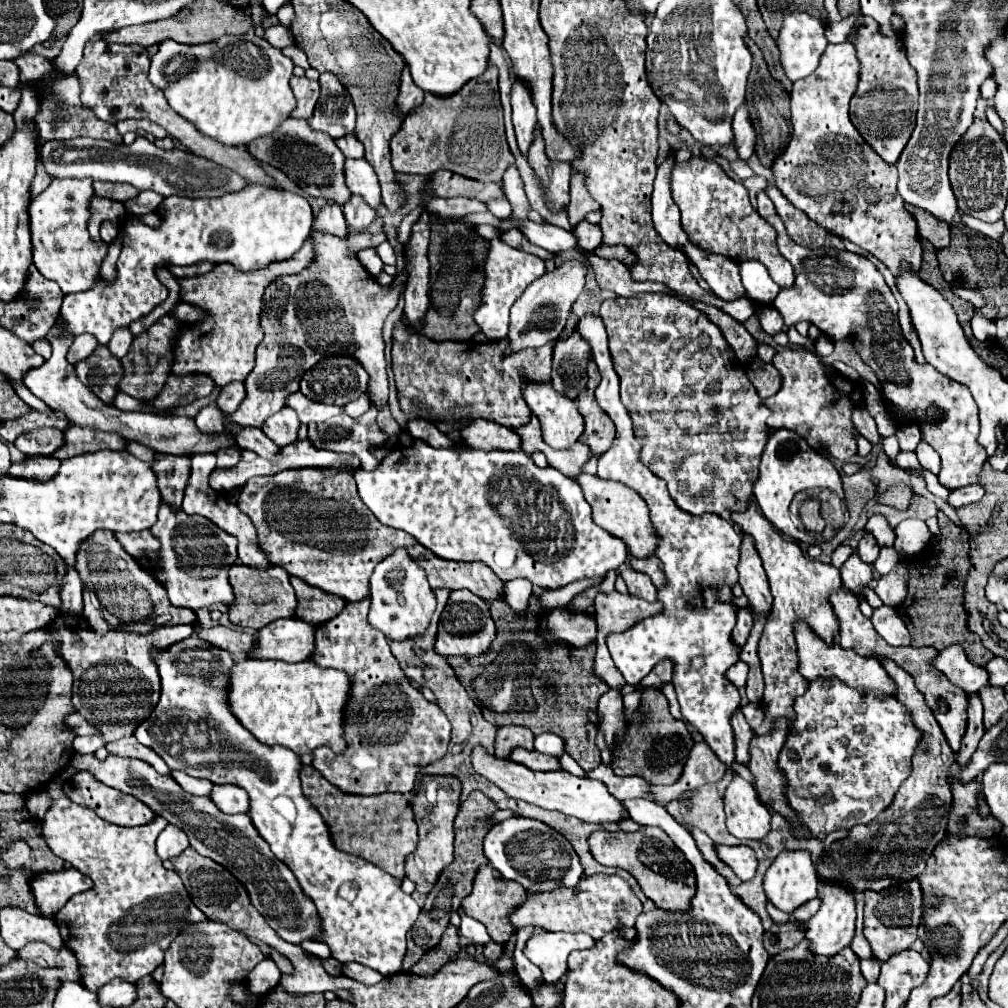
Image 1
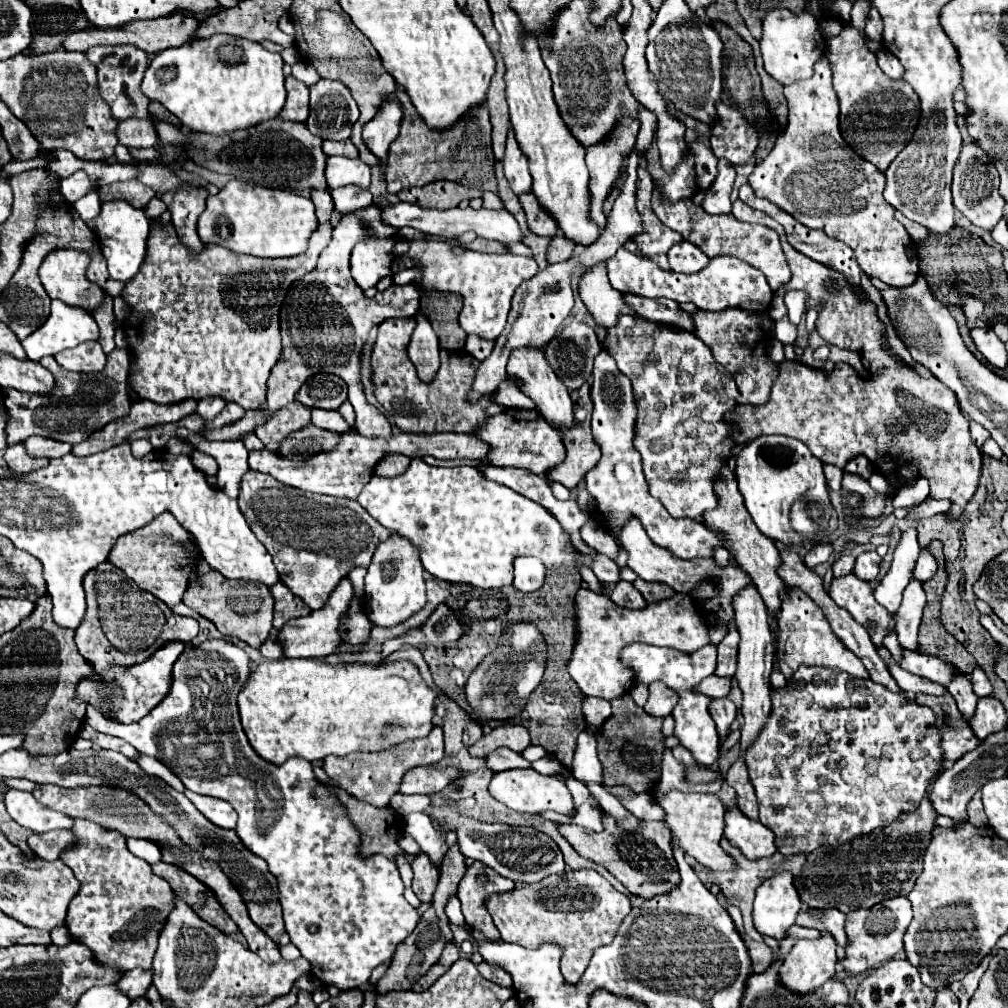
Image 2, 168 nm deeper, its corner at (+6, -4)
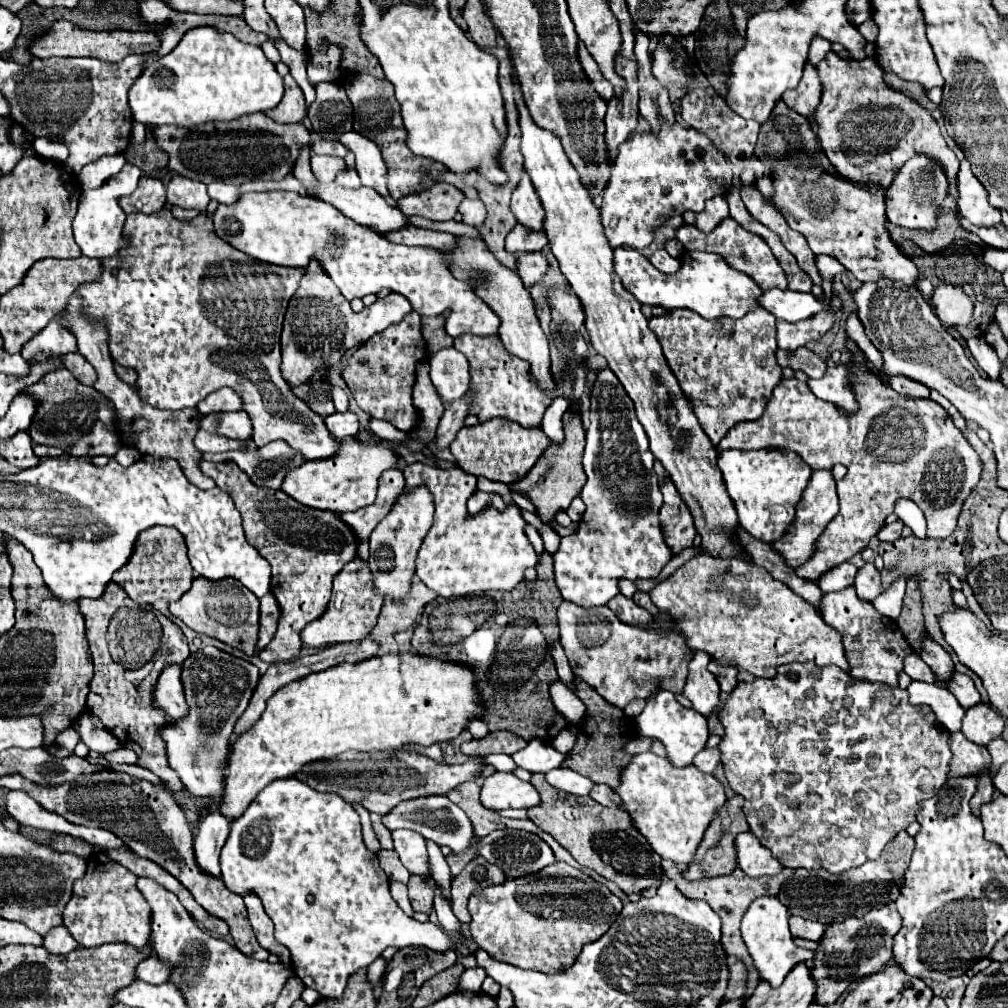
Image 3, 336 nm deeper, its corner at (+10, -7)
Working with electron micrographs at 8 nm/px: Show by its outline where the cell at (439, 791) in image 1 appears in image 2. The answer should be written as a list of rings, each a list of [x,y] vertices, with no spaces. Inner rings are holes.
[[[425,853],[417,855],[417,859],[413,859],[411,867],[413,867],[413,873],[415,873],[415,877],[413,877],[413,893],[419,897],[419,901],[431,903],[433,893],[435,893],[437,883],[439,883],[437,867],[433,867],[429,863],[429,857]]]

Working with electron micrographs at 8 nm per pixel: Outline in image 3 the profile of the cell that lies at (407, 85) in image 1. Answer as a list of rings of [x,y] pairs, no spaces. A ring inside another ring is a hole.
[[[355,130],[345,132],[337,140],[357,156],[357,174],[361,178],[361,184],[377,190],[389,204],[397,206],[387,192],[387,166],[381,158],[381,148],[363,134],[357,134]]]

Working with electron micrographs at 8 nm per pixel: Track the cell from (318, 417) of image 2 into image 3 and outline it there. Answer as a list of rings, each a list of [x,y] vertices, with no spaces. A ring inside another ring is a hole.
[[[335,412],[331,416],[325,418],[325,426],[329,428],[329,432],[339,440],[339,438],[345,438],[345,436],[357,436],[357,430],[359,430],[359,422],[357,422],[357,416],[351,414],[351,412]]]

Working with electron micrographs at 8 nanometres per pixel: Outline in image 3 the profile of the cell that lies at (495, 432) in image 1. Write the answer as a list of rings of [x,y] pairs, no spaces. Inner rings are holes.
[[[341,438],[337,454],[327,460],[303,462],[301,466],[285,474],[281,490],[293,496],[297,502],[313,508],[333,510],[333,512],[353,512],[375,502],[377,478],[387,468],[395,468],[401,458],[381,442],[363,442],[359,438]]]

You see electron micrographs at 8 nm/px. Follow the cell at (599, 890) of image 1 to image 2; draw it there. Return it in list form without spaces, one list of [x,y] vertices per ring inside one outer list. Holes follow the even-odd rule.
[[[565,869],[559,885],[541,889],[541,883],[519,883],[511,891],[485,897],[485,909],[507,943],[537,949],[541,943],[555,943],[563,949],[561,973],[569,983],[577,983],[589,965],[589,955],[601,945],[609,945],[617,933],[617,925],[631,911],[629,897],[615,891],[593,869]],[[591,875],[591,877],[587,877]]]

